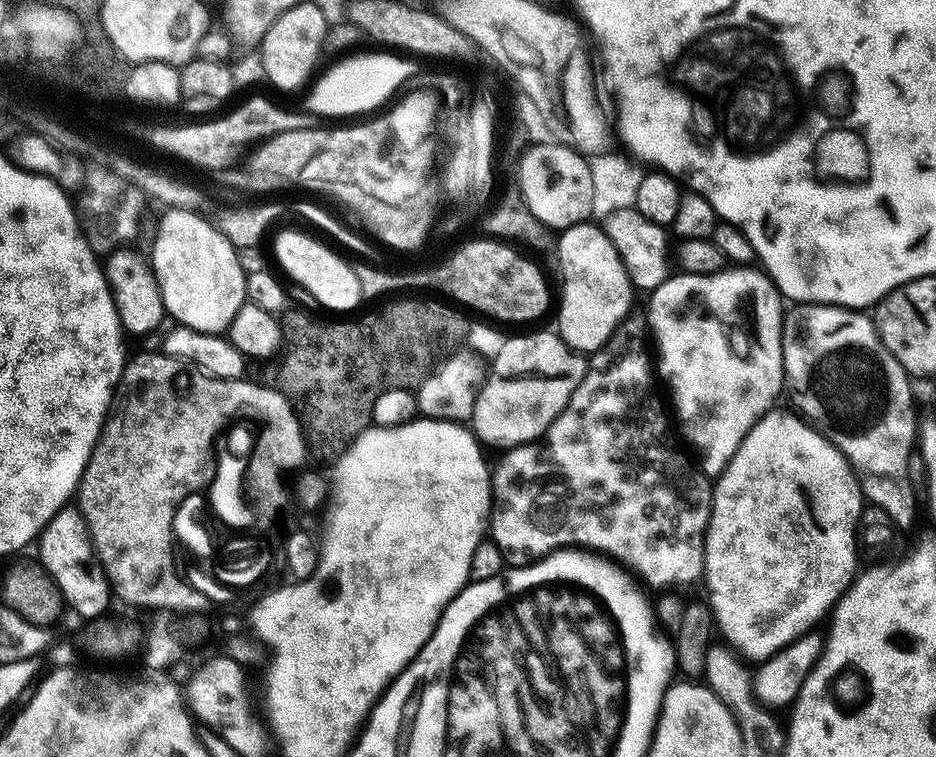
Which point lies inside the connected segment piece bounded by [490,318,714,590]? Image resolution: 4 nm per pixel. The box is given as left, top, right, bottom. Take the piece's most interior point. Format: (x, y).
(605, 477)

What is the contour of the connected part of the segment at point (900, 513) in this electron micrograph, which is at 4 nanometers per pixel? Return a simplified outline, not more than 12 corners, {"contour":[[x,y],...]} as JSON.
{"contour":[[784,313],[791,407],[916,520],[913,381],[873,317]]}

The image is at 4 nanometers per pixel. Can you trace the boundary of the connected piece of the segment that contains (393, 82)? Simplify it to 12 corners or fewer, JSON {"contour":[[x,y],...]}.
{"contour":[[386,50],[339,59],[303,109],[366,116],[420,70]]}

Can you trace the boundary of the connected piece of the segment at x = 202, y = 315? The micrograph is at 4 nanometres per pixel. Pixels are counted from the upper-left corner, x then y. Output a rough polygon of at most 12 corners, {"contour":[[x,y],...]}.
{"contour":[[168,208],[150,267],[165,313],[227,333],[246,303],[238,249]]}

